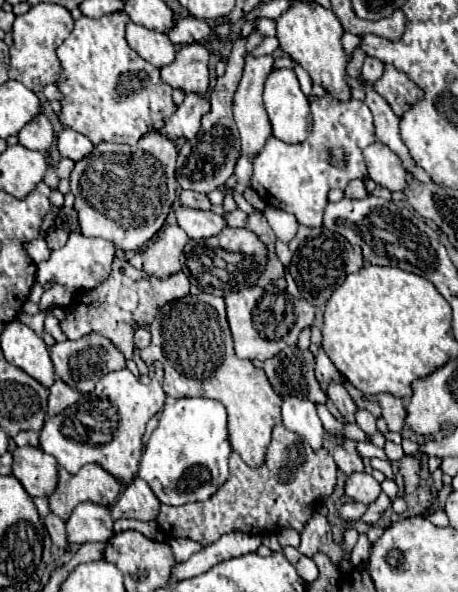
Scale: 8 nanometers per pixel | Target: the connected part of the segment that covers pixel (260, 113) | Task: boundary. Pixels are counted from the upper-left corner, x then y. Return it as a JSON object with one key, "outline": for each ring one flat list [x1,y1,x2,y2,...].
{"outline":[[248,56,246,66,244,66,244,76,242,76,240,86,236,90,236,96,234,96,234,120,236,120,238,130,240,130,242,154,248,158,254,158,256,154,260,154,266,140,272,136,272,126,270,126,268,114,266,114,266,108,262,104,262,90,264,90,266,76,270,74,272,62,274,62,272,56,262,56,262,58]]}

